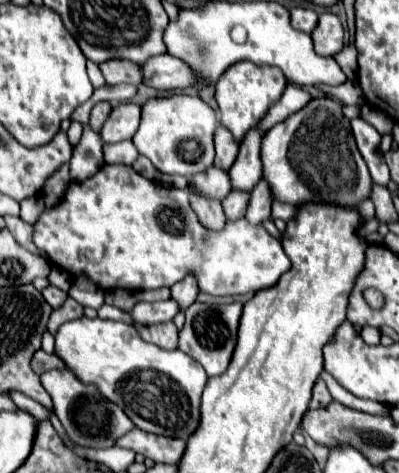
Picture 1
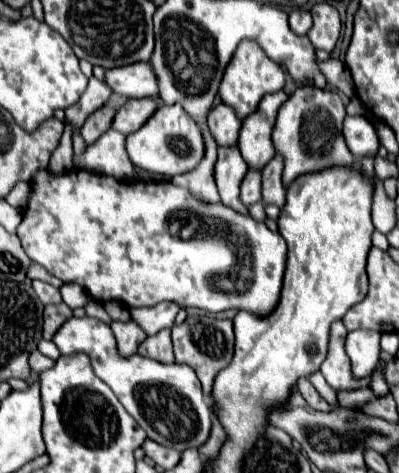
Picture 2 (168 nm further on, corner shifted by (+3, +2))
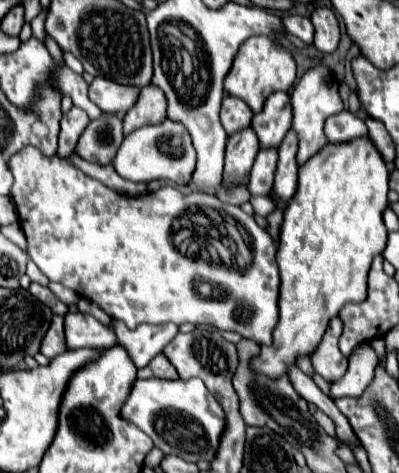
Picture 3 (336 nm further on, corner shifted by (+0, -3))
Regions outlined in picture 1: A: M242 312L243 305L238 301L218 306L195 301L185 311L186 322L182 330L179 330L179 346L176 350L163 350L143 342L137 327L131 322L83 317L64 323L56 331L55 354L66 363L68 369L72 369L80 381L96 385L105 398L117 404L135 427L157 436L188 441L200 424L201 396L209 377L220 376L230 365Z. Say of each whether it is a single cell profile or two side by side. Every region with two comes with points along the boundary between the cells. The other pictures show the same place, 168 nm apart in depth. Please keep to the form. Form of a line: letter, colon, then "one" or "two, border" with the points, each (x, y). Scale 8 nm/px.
A: two, border (178, 349), (191, 356), (208, 377)

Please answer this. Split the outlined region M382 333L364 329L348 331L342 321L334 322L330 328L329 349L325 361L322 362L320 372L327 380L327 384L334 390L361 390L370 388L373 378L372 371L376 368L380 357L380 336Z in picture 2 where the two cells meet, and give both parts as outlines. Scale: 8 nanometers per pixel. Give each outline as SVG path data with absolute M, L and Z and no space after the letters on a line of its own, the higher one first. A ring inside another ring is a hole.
M342 321L331 325L328 354L321 364L320 372L327 380L327 384L337 391L370 388L372 373L364 378L357 378L353 375L351 360L345 350L347 334L348 330L345 329Z
M364 329L348 331L345 350L351 360L353 375L364 378L376 368L380 357L380 336L382 333Z

